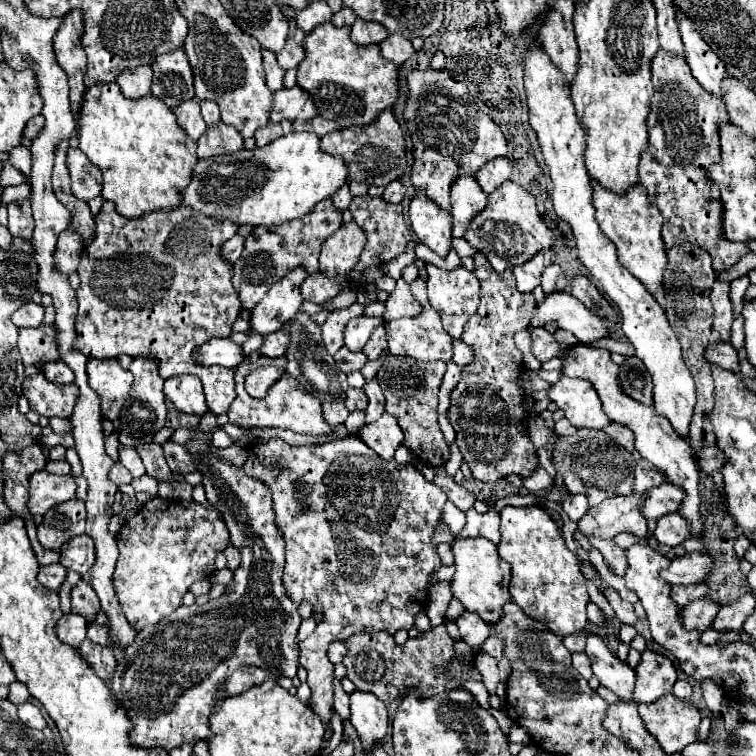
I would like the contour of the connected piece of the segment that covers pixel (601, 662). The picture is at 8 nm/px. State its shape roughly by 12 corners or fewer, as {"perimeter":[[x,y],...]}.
{"perimeter":[[587,634],[593,674],[619,698],[631,700],[635,670],[599,634]]}

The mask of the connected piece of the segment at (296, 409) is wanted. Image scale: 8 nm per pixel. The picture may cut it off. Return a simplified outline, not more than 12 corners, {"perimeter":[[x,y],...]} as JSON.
{"perimeter":[[285,358],[243,362],[227,412],[243,428],[325,434],[321,402],[283,376],[263,398],[245,392],[245,376]]}

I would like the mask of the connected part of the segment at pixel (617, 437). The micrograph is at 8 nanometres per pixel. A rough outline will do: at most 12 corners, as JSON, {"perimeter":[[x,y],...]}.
{"perimeter":[[611,422],[603,428],[619,446],[633,452],[633,432]]}

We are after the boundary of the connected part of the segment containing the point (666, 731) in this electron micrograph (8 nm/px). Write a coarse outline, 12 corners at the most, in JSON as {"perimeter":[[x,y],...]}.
{"perimeter":[[665,694],[639,704],[649,734],[665,752],[697,742],[701,714]]}

